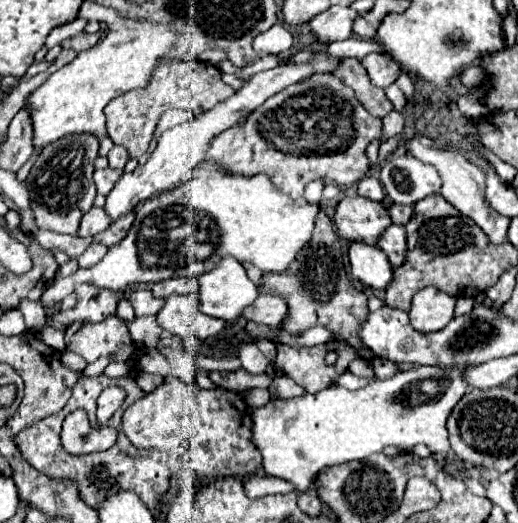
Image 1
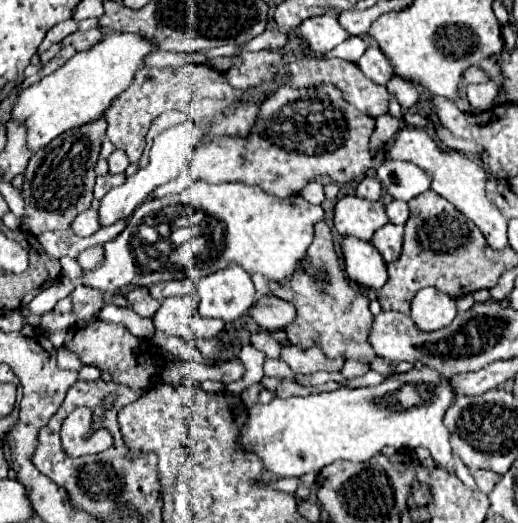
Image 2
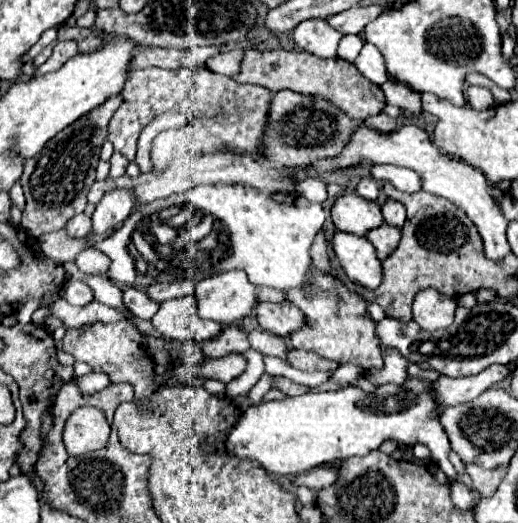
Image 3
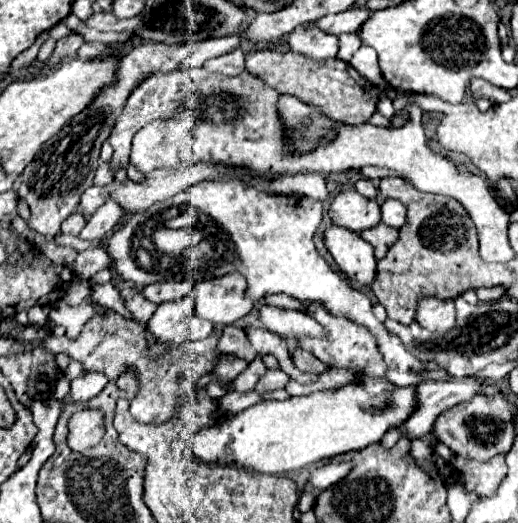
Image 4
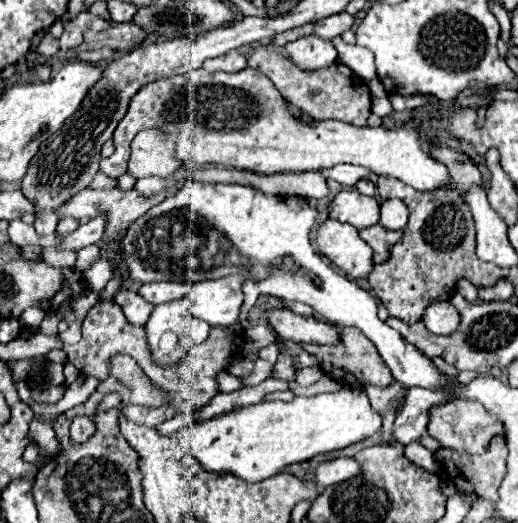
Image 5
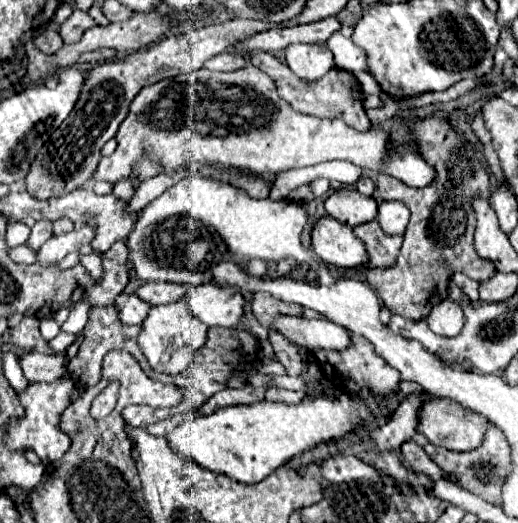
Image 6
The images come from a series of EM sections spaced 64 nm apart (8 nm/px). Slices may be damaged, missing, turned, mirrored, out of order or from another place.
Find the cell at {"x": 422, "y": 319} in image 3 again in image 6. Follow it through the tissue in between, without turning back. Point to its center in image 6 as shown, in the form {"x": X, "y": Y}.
{"x": 447, "y": 319}

